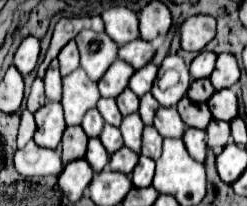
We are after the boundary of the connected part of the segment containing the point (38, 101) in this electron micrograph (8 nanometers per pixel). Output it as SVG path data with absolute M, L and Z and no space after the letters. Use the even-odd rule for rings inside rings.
M37 78L31 86L31 94L27 98L27 110L29 112L37 112L37 108L45 106L49 100L45 96L45 84L43 84L43 78Z

